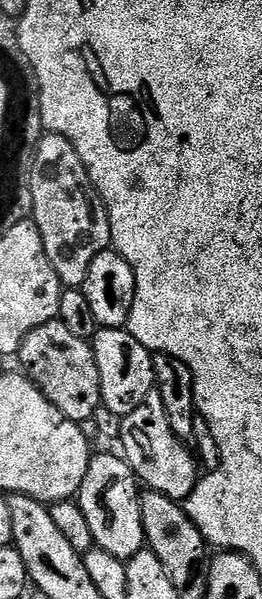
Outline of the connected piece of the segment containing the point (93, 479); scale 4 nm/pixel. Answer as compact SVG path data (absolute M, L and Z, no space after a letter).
M100 453L89 460L78 503L82 507L82 515L86 515L86 523L90 523L90 535L94 535L96 540L95 548L110 551L110 555L125 563L145 548L141 496L142 489L136 480L136 472L128 466L123 456Z

